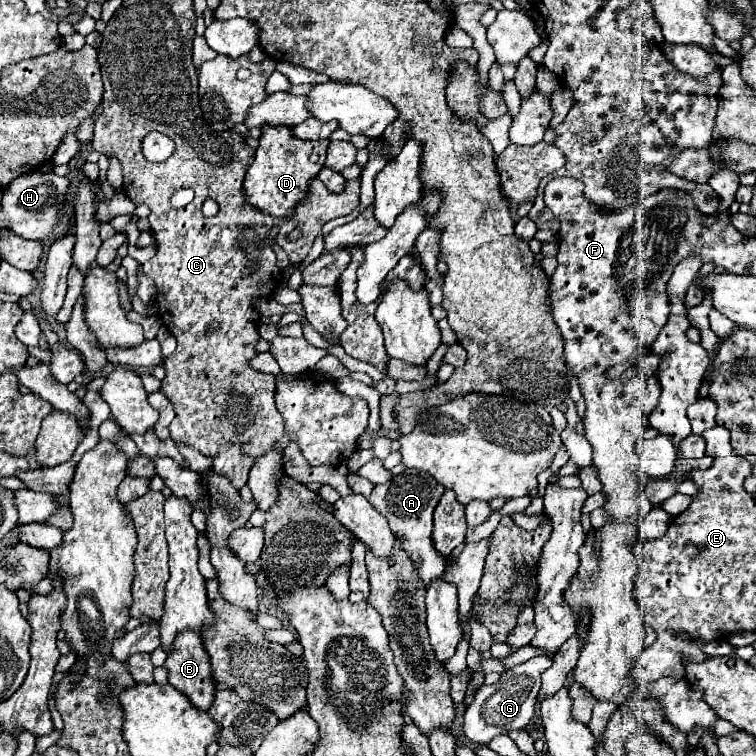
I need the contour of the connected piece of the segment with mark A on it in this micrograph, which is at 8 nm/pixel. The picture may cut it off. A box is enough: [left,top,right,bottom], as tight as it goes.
[368,469,446,589]

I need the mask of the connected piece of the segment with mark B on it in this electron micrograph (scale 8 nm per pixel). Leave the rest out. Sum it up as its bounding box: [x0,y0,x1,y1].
[164,631,216,711]

